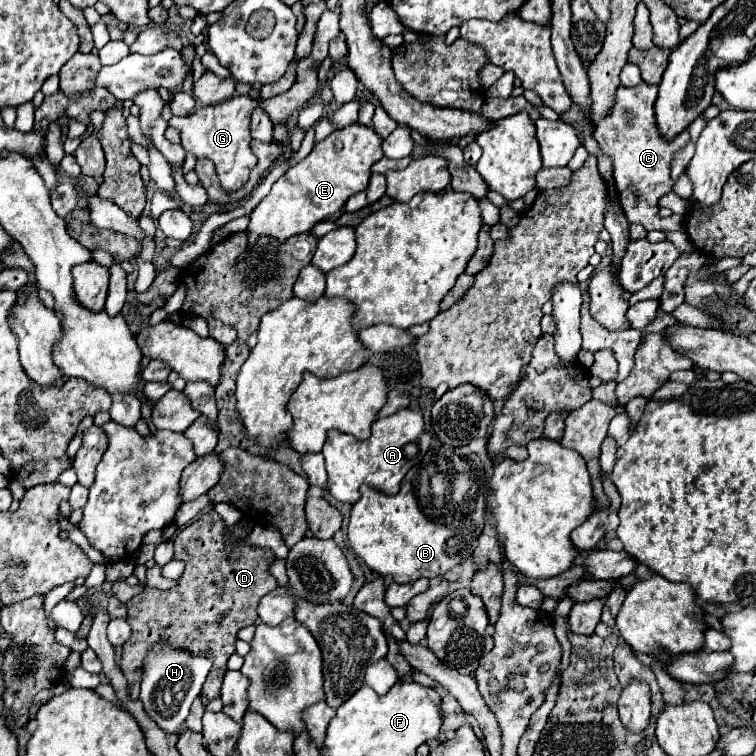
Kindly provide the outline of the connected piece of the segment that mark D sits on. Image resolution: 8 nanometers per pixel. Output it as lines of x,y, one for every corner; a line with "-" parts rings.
203,513
191,525
183,527
175,541
175,559
185,563
185,571
179,577
177,585
169,591
159,591
145,587
143,593
135,595
129,603
127,621
133,627
129,641
121,647
121,663
119,669
123,671
129,687
129,697
135,701
139,699
139,679
143,667
143,655
151,649
157,641
171,641
177,647
187,647
195,651
195,655
203,655
213,661
211,675
203,685
203,695
207,699
219,697
221,681
227,671
227,661
235,653
237,631
253,625
257,621
257,603
263,595
271,593
277,583
267,573
267,567
275,555
265,549
249,547
249,545
231,545
225,547
223,533
229,531
235,537
243,537
245,525
237,523
233,527
225,527
223,519
215,513

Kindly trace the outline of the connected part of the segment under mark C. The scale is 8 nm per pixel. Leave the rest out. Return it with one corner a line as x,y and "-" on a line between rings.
641,83
631,89
619,87
617,103
611,109
611,115
607,115
607,119
603,119
603,123
595,127
595,139
599,139
603,151
607,151
607,155
611,155
613,159
613,181
621,197
621,205
627,221
641,223
647,231
651,229
675,231
675,229
683,229
683,217
671,215
667,219
661,219
657,211
659,211
659,197
667,195
673,187
669,177
671,161
673,155
685,149
685,145
689,143
689,131
685,129
673,141
663,141
663,137
657,133
655,127
655,113
653,113
655,99
657,99
655,85

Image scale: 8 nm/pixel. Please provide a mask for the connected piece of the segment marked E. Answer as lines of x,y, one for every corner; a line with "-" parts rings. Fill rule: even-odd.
353,123
333,131
327,139
319,141
303,161
291,167
285,179
279,179
271,193
253,209
251,223
247,227
249,243
253,245
259,235
269,235
283,241
291,235
309,233
315,223
341,211
351,195
367,187
371,175
369,169
381,157
381,137
373,127

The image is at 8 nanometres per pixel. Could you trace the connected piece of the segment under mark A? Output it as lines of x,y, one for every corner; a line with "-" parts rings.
403,409
391,417
377,419
367,441
355,441
351,435
329,431
321,449
327,469
327,489
337,501
343,503
355,503
359,499
361,485
375,487
385,495
395,495
405,473
423,459
429,445
431,435
425,431
423,415
411,409

